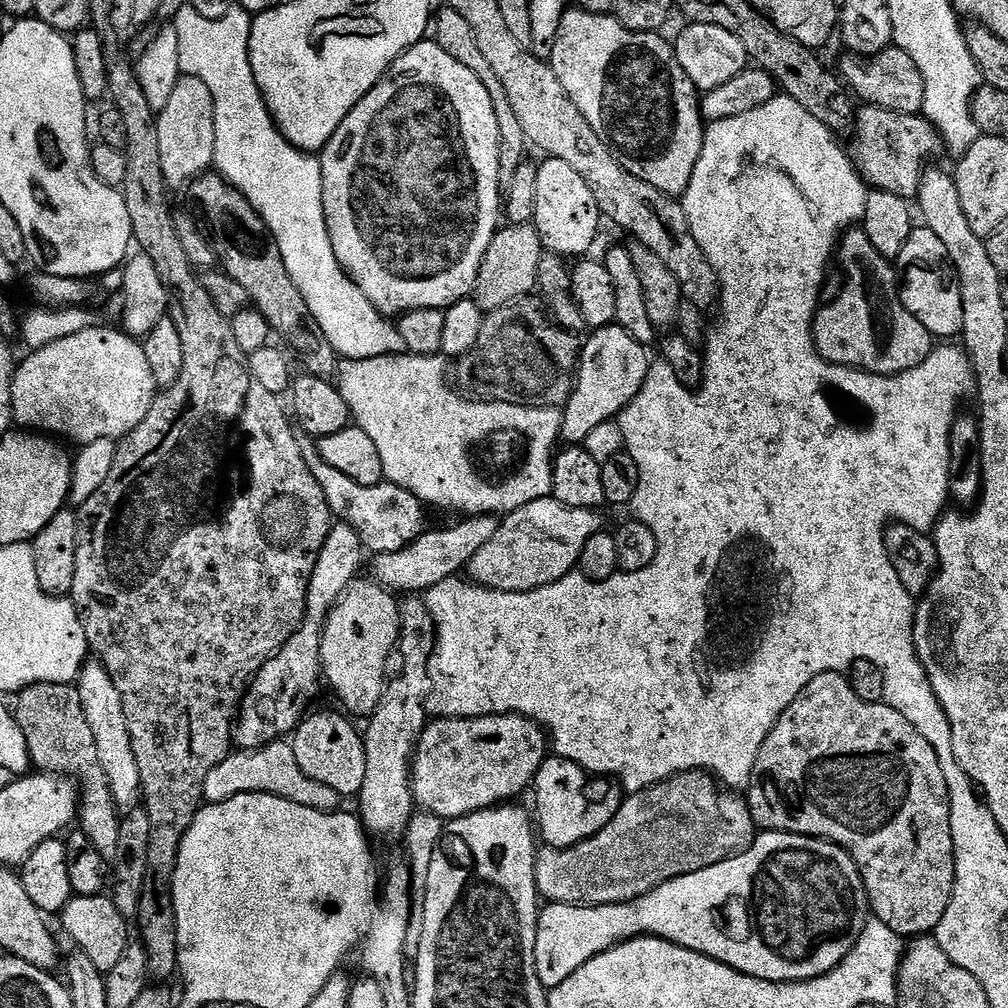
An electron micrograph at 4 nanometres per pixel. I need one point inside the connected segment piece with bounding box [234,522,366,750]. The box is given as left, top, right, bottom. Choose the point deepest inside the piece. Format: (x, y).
(274, 705)

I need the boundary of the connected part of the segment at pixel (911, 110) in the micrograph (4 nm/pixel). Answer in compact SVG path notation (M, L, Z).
M889 46L883 48L878 55L865 60L852 54L845 55L845 57L840 68L838 67L839 75L857 97L860 95L864 99L865 105L911 116L923 113L924 83L922 74L918 74L918 66L914 66L914 58L910 58L910 54L906 54L906 50Z

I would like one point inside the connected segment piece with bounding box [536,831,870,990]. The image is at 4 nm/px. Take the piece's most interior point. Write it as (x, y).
(789, 908)

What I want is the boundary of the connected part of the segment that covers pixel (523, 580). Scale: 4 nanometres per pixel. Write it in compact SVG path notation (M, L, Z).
M554 499L535 500L500 520L498 530L469 562L467 579L483 588L503 592L529 592L569 576L579 565L586 542L602 530L599 511L571 508Z

